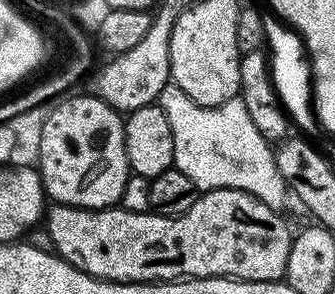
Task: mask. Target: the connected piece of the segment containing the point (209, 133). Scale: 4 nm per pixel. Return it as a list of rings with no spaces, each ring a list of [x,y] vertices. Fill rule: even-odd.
[[[170,84],[160,93],[158,105],[162,108],[162,112],[166,112],[166,120],[170,120],[170,132],[174,132],[175,169],[186,172],[186,176],[190,176],[190,180],[194,180],[194,184],[202,192],[241,190],[262,200],[262,204],[266,204],[272,210],[283,211],[285,209],[284,201],[290,198],[288,183],[278,172],[273,147],[268,139],[262,136],[262,132],[258,132],[254,120],[250,120],[250,112],[246,112],[243,98],[239,96],[231,98],[221,106],[203,106],[190,100],[190,96],[182,92],[182,88]]]

